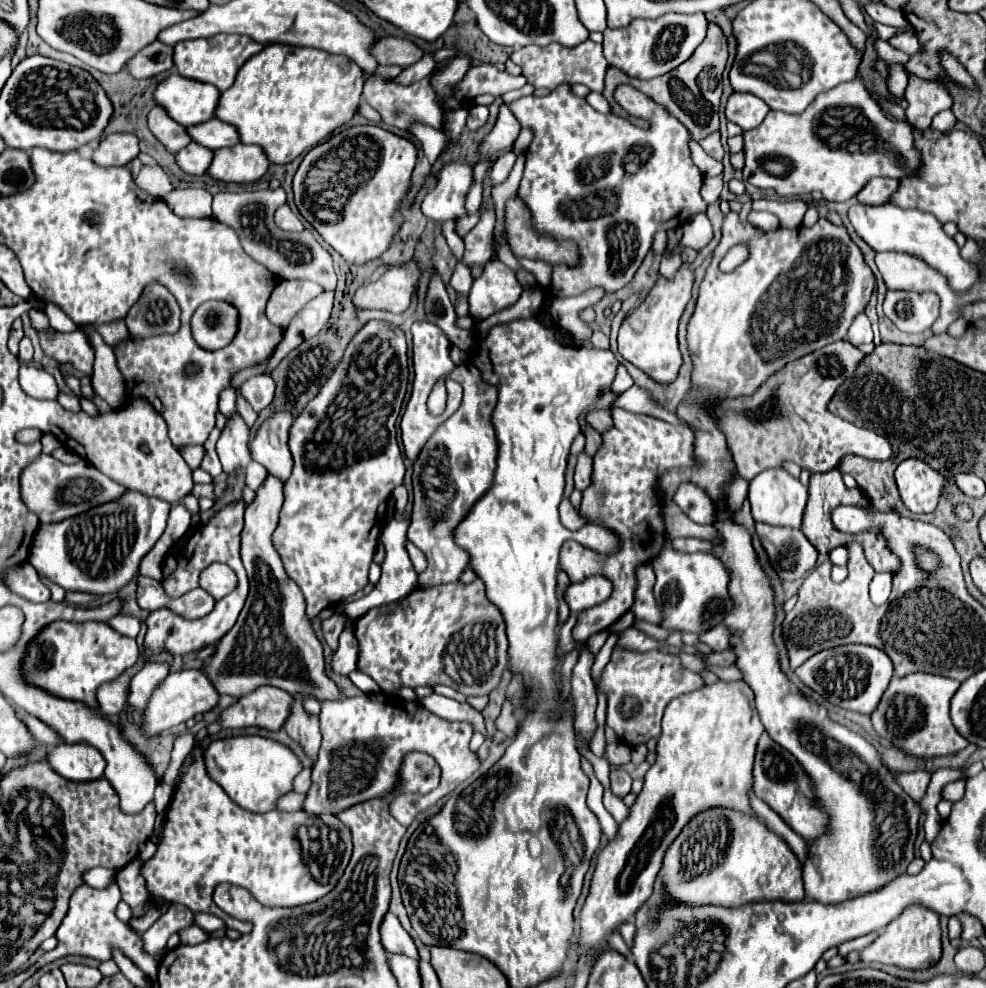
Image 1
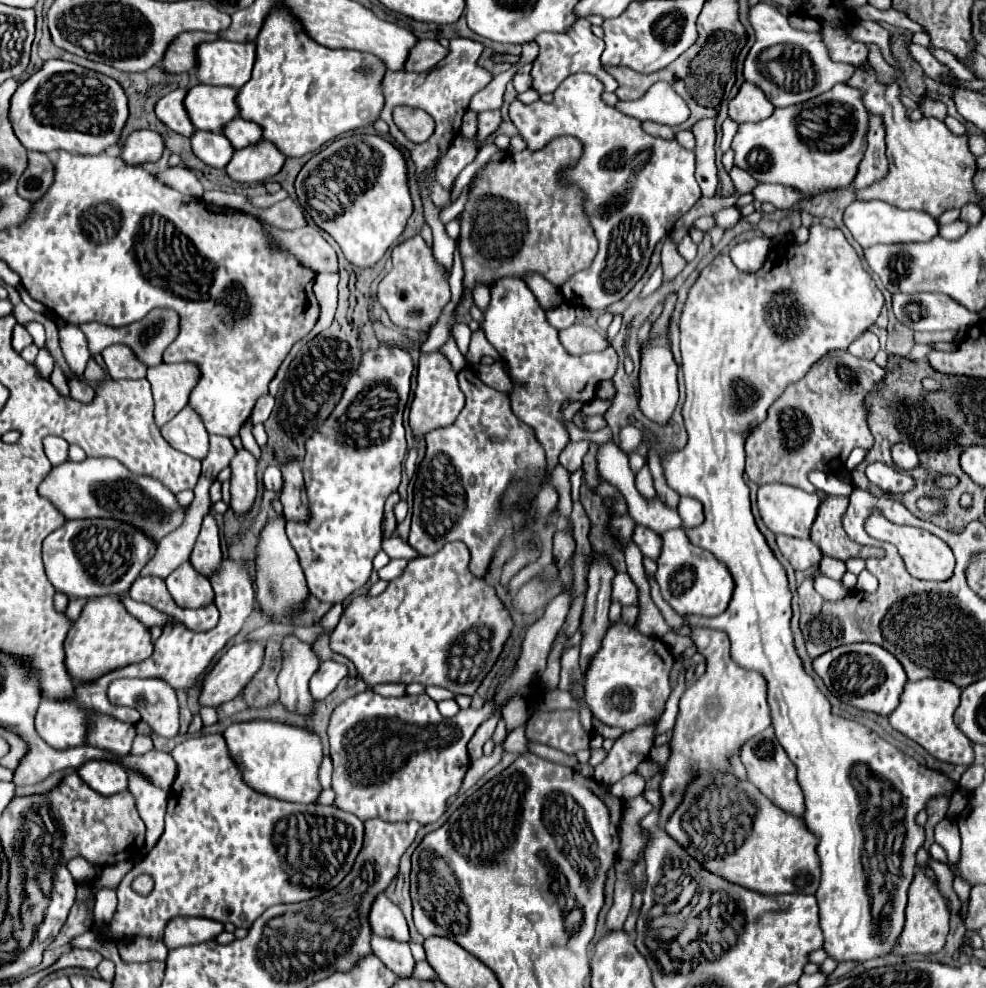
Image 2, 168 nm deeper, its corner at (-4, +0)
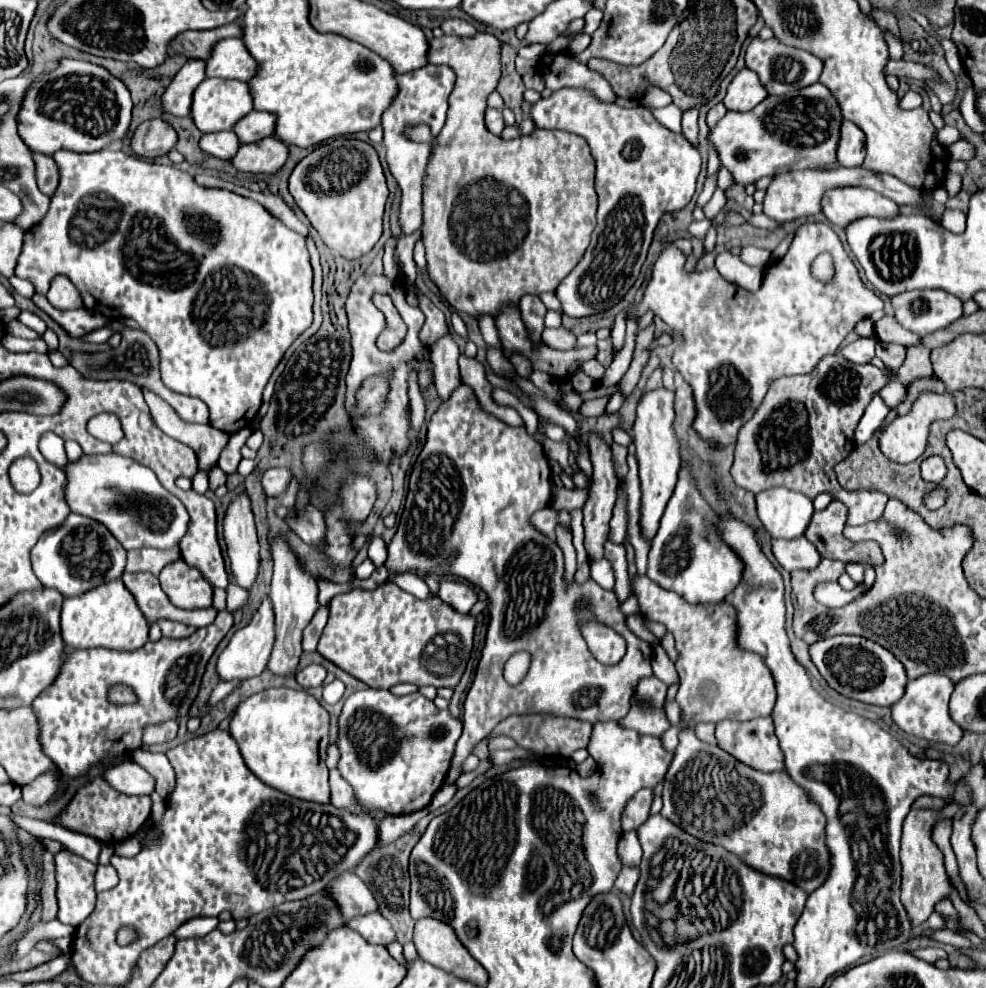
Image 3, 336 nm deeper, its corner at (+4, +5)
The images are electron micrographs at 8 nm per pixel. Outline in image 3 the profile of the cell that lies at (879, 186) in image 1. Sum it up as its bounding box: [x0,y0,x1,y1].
[837,120,863,166]

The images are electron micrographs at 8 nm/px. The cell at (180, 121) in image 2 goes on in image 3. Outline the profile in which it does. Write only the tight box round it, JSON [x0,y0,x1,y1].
[163,58,205,116]

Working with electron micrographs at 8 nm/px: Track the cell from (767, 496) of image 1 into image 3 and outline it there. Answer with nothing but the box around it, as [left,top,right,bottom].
[757,488,815,540]

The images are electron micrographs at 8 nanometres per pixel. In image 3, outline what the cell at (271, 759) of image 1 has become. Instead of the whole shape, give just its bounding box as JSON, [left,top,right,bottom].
[229,688,331,804]

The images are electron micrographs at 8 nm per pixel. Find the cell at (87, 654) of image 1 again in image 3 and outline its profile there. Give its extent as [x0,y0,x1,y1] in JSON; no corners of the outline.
[61,580,149,650]

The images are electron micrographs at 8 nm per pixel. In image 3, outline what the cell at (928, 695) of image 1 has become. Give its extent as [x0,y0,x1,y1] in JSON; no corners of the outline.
[891,674,963,744]

